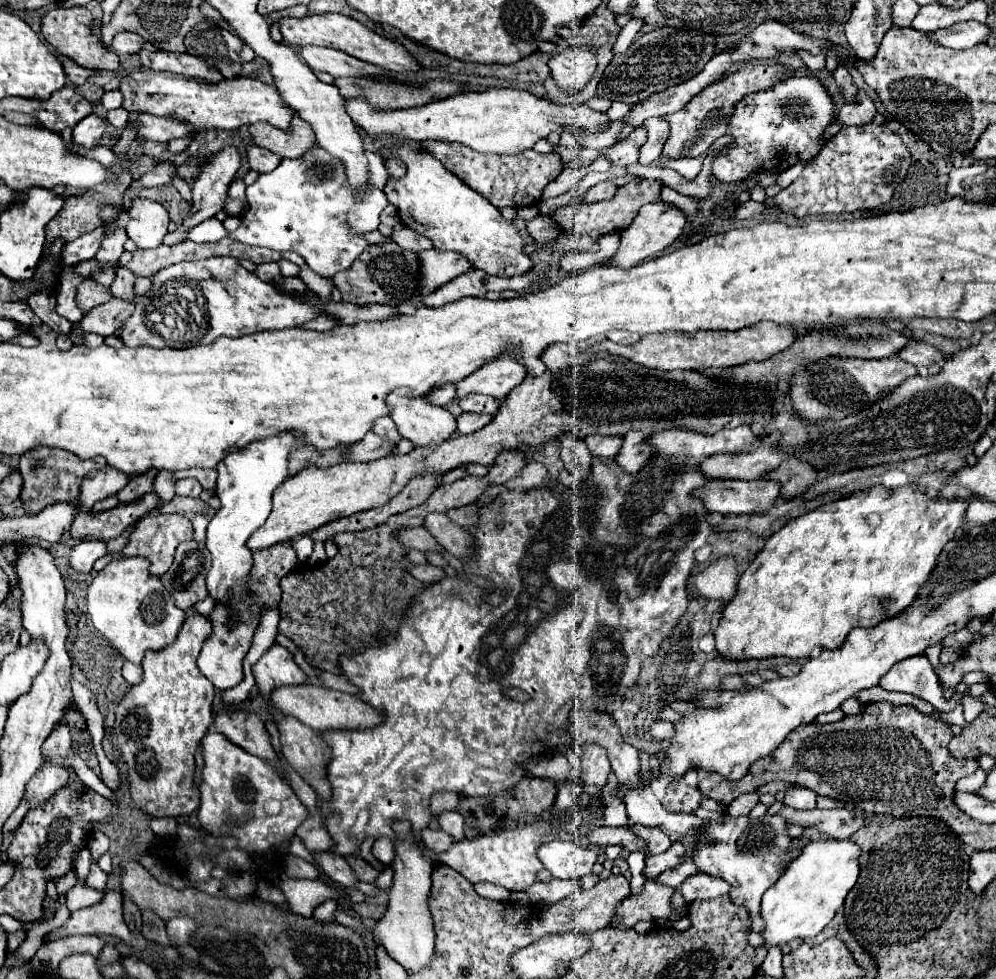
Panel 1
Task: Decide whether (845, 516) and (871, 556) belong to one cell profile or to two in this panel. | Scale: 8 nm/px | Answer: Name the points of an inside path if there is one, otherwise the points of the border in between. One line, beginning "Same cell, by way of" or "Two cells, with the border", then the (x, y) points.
Same cell, by way of (856, 537)

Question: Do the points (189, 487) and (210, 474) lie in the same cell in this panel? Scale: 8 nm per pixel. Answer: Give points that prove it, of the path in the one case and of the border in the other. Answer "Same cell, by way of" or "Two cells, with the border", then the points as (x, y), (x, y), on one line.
Two cells, with the border (177, 482), (180, 481), (180, 479), (194, 478), (197, 479), (197, 481), (199, 481), (200, 485), (202, 485), (202, 487), (205, 490)

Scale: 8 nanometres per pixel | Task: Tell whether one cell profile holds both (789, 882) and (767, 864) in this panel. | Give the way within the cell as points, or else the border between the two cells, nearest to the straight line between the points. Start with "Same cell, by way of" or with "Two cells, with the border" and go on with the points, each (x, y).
Two cells, with the border (760, 935), (764, 931), (764, 919), (761, 916), (762, 897), (783, 875), (788, 865), (800, 856), (803, 846)

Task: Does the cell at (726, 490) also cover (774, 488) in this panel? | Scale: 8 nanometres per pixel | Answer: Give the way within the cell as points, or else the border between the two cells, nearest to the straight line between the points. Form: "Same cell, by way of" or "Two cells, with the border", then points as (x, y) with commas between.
Same cell, by way of (760, 495)

